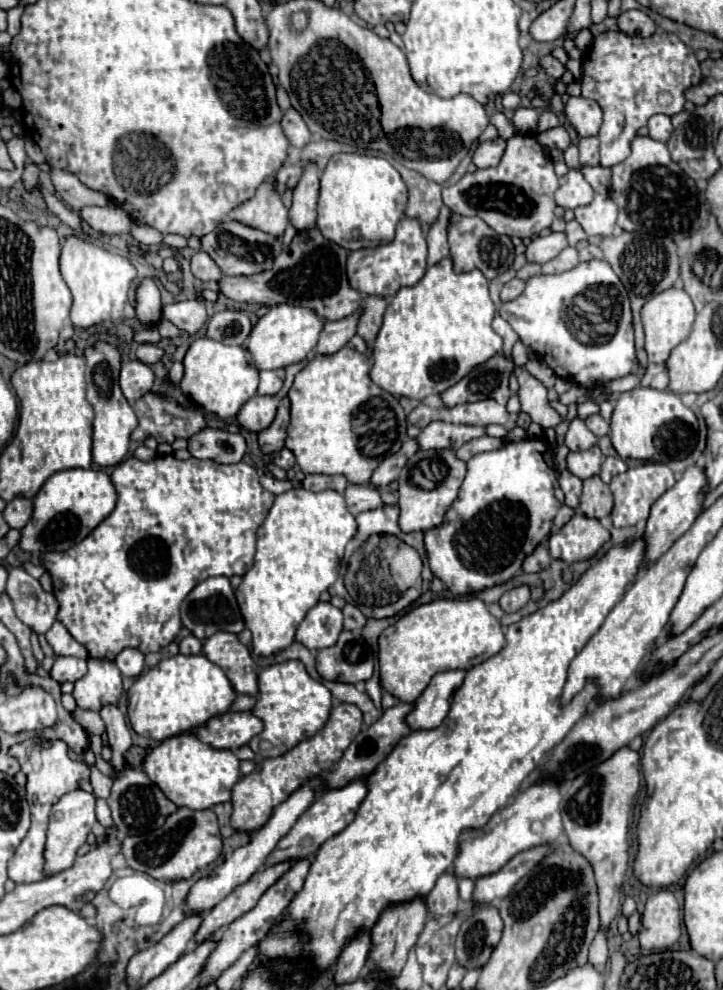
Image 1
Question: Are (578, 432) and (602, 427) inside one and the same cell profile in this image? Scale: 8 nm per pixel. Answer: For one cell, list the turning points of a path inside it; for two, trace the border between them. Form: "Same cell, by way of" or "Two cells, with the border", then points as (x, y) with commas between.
Two cells, with the border (584, 420), (586, 427), (588, 427), (588, 429), (590, 429), (590, 431), (592, 431), (592, 433), (594, 433), (594, 435), (596, 435), (598, 439)

